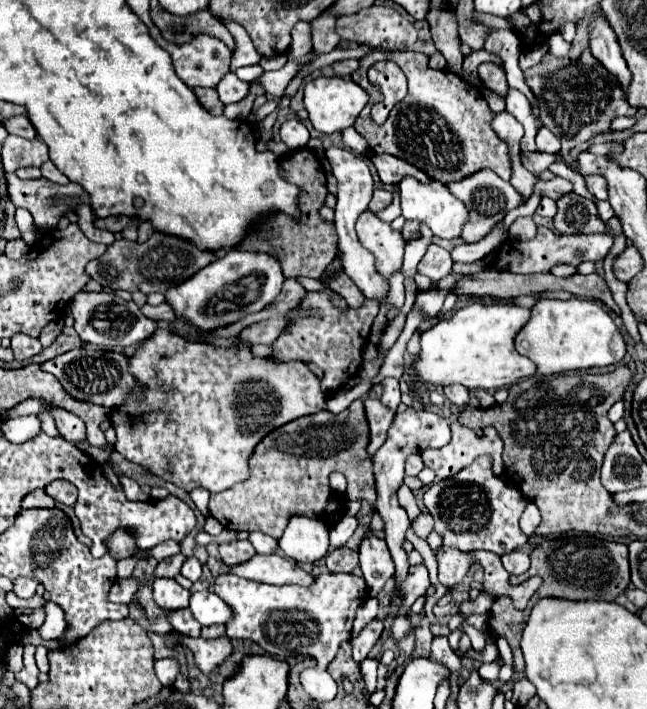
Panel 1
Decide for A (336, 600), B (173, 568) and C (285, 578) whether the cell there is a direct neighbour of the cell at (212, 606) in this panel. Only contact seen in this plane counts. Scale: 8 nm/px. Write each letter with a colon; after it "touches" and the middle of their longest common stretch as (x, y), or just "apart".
A: touches (226, 605)
B: apart
C: apart

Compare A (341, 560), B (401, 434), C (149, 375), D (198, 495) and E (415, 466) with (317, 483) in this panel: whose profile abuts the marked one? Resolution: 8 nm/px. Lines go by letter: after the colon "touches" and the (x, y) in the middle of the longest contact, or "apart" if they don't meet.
A: apart
B: touches (374, 480)
C: touches (260, 442)
D: touches (208, 504)
E: apart

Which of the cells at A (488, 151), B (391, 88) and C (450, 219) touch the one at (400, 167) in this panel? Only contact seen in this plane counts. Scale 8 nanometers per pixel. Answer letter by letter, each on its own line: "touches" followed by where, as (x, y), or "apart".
A: touches (403, 160)
B: apart
C: touches (414, 178)

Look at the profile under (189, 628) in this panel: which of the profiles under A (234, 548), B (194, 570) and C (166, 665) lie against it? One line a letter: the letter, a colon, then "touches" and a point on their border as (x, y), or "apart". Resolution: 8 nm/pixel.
A: apart
B: apart
C: apart

